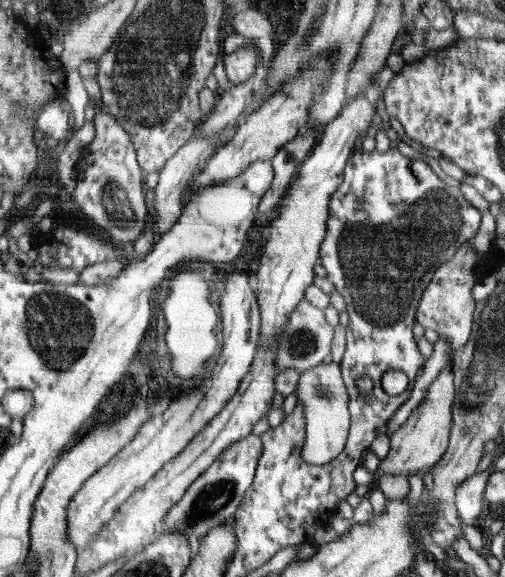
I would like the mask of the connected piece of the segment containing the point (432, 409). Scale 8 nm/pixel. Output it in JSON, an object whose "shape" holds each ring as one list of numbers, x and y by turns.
{"shape":[[448,362,438,378,429,386,419,407,414,408,405,423,386,439,385,443,390,446,390,449,387,457,381,460,376,473,377,478,383,474,395,474,408,478,409,474,416,474,422,468,430,470,443,457,450,444,456,395,455,374,451,362]]}

